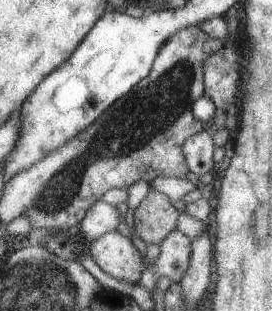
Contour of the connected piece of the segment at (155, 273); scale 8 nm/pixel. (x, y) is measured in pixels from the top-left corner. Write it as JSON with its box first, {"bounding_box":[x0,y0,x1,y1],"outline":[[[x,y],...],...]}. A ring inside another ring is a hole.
{"bounding_box":[138,230,193,291],"outline":[[[180,230],[172,232],[161,243],[162,253],[159,255],[153,269],[145,269],[143,276],[140,278],[138,285],[144,287],[146,290],[154,291],[156,283],[162,279],[162,277],[167,277],[170,279],[171,283],[182,283],[183,277],[188,271],[188,266],[190,265],[190,260],[192,257],[193,250],[193,239],[190,239],[185,233],[182,233]]]}

